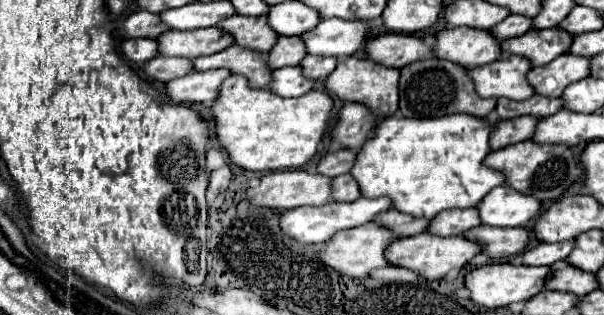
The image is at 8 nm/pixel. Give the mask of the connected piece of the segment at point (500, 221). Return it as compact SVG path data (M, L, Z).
M497 186L493 188L479 204L479 220L485 226L499 226L499 228L513 228L513 226L529 226L529 220L533 220L541 210L541 202L535 200L533 196L521 196L519 192L513 192L509 186Z

